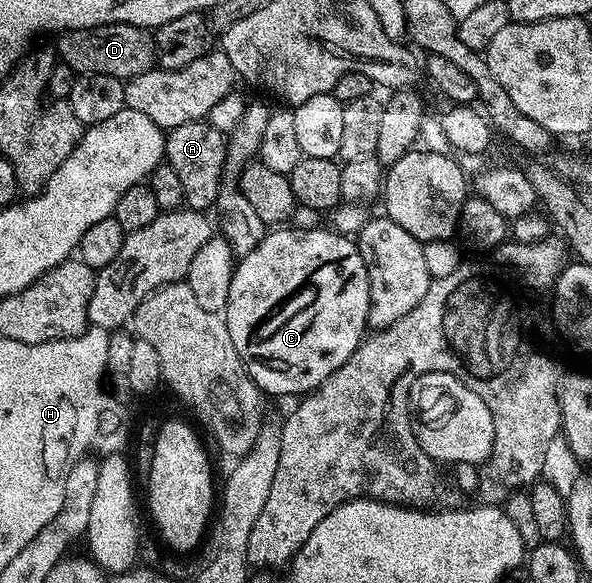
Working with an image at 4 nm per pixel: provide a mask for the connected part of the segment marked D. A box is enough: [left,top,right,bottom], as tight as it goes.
[54,23,157,81]

